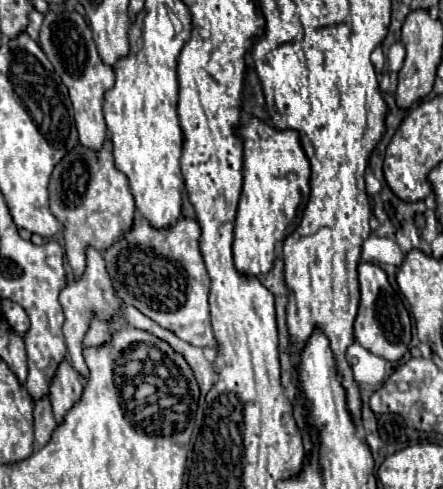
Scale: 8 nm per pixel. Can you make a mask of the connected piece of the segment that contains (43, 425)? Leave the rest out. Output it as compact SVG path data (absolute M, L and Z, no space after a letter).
M47 397L39 399L35 403L35 443L41 449L43 445L47 445L47 441L51 439L51 433L55 431L55 419L51 413L51 403Z

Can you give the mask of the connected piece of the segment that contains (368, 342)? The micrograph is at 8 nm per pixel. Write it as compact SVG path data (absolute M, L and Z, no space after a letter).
M361 263L357 271L359 271L359 285L361 285L361 305L359 305L359 315L355 319L355 339L377 357L397 363L407 353L411 341L409 311L405 309L401 295L395 293L385 271L379 265Z

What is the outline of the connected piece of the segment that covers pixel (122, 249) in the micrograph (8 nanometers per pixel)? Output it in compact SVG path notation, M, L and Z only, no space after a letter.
M183 217L171 229L159 231L145 219L137 219L133 229L103 253L103 259L123 303L137 307L143 315L195 347L217 347L207 303L211 279L199 249L197 221Z

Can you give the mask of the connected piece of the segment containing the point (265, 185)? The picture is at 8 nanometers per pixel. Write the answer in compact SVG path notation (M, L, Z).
M251 119L239 129L243 139L243 191L235 221L233 259L239 273L257 277L267 275L277 259L277 243L295 229L299 209L311 191L311 165L295 131L279 131L259 119Z

